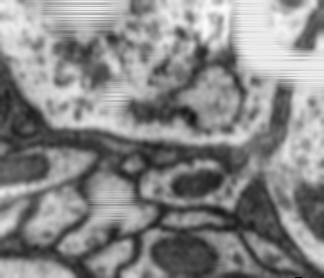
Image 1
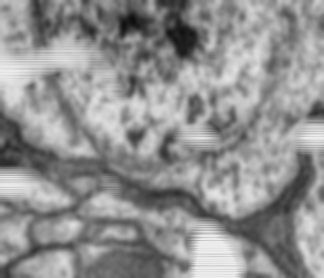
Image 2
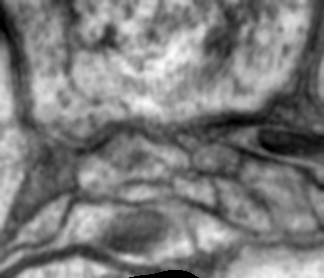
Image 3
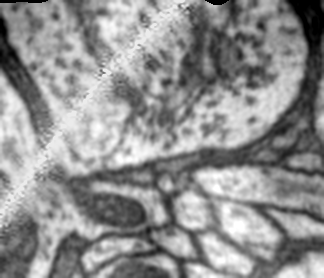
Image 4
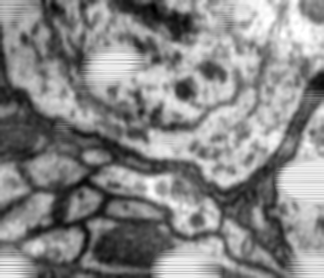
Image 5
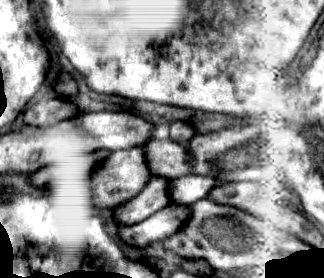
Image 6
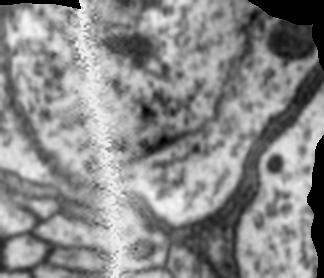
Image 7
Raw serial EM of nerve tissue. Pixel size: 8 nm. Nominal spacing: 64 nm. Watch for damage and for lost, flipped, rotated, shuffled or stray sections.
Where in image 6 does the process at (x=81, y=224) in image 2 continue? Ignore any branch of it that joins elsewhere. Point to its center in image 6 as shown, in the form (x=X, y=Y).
(x=187, y=191)

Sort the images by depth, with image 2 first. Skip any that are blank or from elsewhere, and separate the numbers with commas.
2, 7, 5, 3, 1, 4, 6

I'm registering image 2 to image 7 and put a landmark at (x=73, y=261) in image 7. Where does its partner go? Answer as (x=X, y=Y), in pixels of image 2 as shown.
(x=124, y=234)

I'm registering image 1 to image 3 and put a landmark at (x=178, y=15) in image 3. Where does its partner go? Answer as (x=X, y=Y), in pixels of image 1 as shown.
(x=138, y=48)

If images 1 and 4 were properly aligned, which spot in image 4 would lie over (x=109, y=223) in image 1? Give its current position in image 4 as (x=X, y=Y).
(x=221, y=250)

